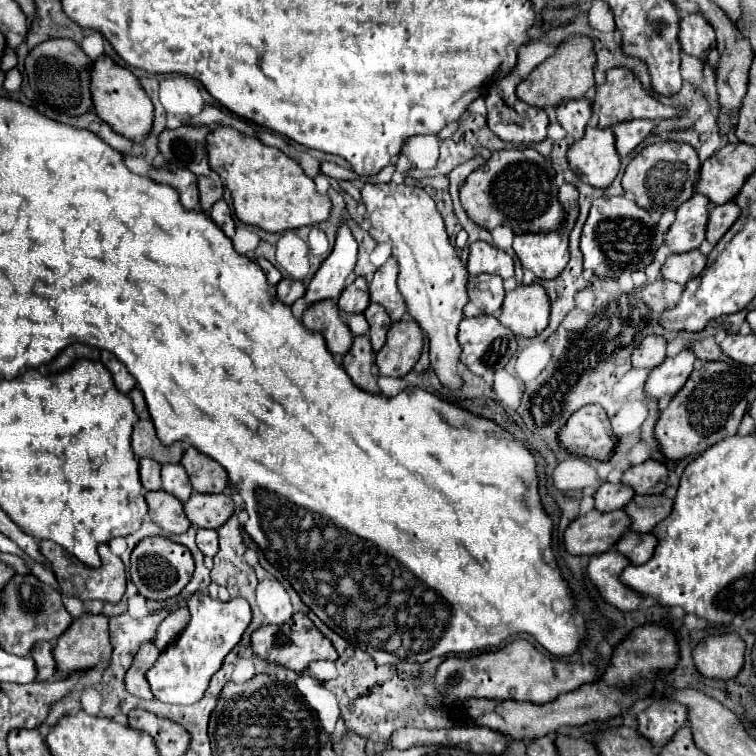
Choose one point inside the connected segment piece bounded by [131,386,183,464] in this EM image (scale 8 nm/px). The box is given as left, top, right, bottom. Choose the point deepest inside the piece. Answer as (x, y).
(144, 442)

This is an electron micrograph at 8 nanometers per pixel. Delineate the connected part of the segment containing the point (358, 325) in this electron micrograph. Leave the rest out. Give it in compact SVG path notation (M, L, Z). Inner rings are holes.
M345 314L345 320L347 320L347 326L349 326L349 330L351 330L353 336L367 334L369 324L367 324L367 320L365 320L363 314L359 314L359 316L347 316L347 314Z

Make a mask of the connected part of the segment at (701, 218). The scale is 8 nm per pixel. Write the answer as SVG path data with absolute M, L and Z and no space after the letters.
M693 194L685 200L675 214L675 222L665 234L665 244L671 254L681 254L699 248L705 240L705 228L709 218L709 200L703 194Z

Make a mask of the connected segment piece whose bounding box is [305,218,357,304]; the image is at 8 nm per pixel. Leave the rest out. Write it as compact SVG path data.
M347 218L341 220L333 252L323 260L323 264L319 266L319 270L315 272L315 276L307 286L307 294L305 294L307 304L327 298L339 298L345 288L347 276L351 276L355 268L357 242L351 234L351 228L345 222Z

